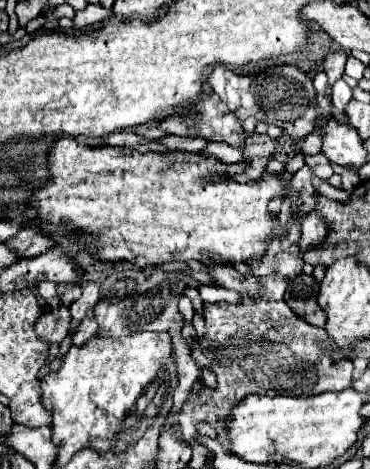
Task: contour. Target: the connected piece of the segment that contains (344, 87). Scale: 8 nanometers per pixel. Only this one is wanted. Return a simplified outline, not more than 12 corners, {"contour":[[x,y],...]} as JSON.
{"contour":[[340,78],[332,86],[338,110],[352,100],[352,88]]}

